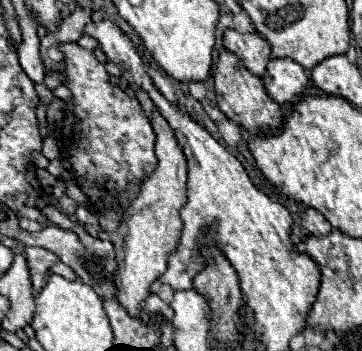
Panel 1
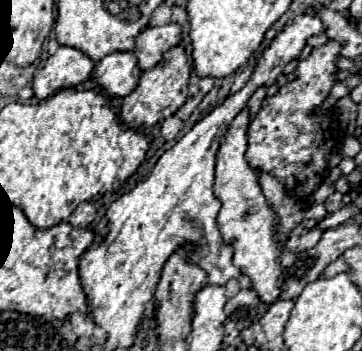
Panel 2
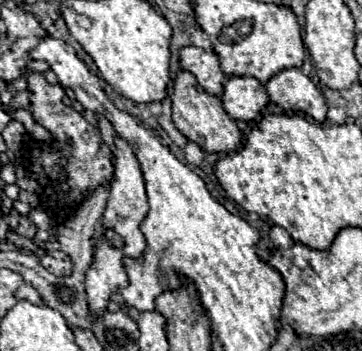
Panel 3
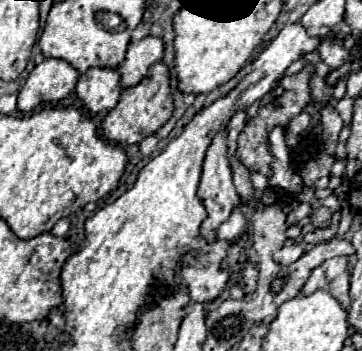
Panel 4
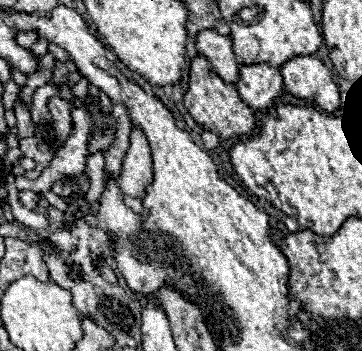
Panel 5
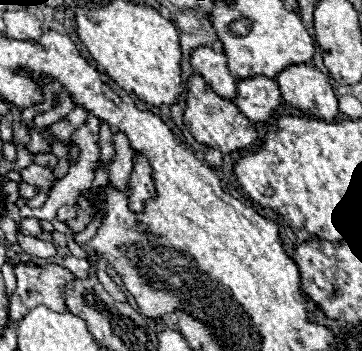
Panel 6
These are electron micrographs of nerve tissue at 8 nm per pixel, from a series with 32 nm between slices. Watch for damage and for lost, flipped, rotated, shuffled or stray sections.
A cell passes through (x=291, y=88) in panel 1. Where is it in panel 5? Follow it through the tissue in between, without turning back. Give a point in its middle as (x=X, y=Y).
(x=259, y=85)

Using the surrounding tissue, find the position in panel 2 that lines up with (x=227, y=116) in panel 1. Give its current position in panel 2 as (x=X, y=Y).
(x=176, y=109)

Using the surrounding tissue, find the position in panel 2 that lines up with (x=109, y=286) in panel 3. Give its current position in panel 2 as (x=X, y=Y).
(x=253, y=263)

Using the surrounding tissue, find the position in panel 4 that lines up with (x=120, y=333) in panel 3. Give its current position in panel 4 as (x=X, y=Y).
(x=224, y=322)

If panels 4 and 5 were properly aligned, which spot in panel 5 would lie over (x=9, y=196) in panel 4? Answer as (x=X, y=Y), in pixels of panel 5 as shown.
(x=343, y=193)

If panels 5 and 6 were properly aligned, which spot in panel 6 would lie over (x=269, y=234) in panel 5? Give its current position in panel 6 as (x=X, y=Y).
(x=278, y=243)

